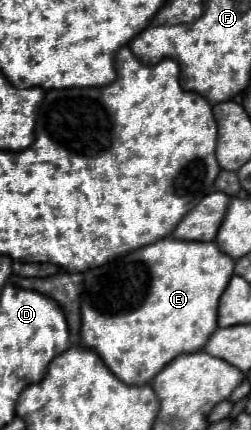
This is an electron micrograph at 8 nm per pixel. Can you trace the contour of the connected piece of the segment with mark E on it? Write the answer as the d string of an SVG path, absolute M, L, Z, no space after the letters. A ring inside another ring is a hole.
M160 239L114 259L104 267L84 273L80 345L94 349L106 367L128 385L150 383L174 357L204 349L218 327L218 301L234 275L234 259L218 249L214 241Z

